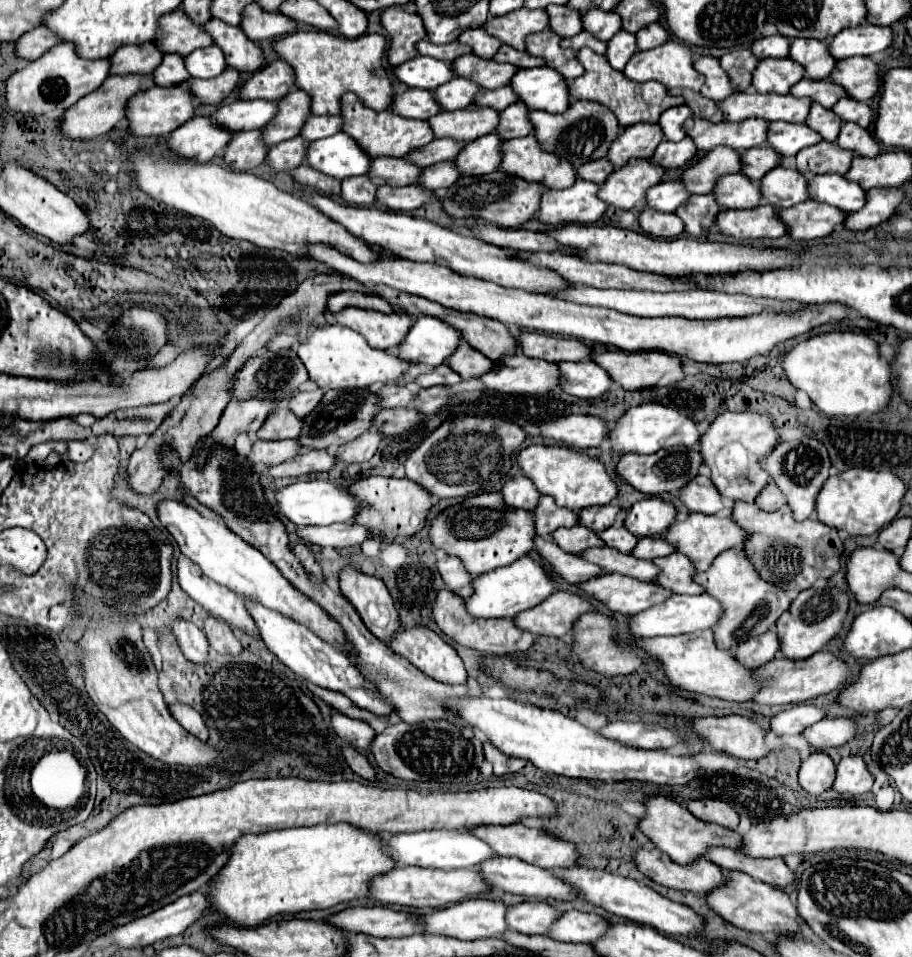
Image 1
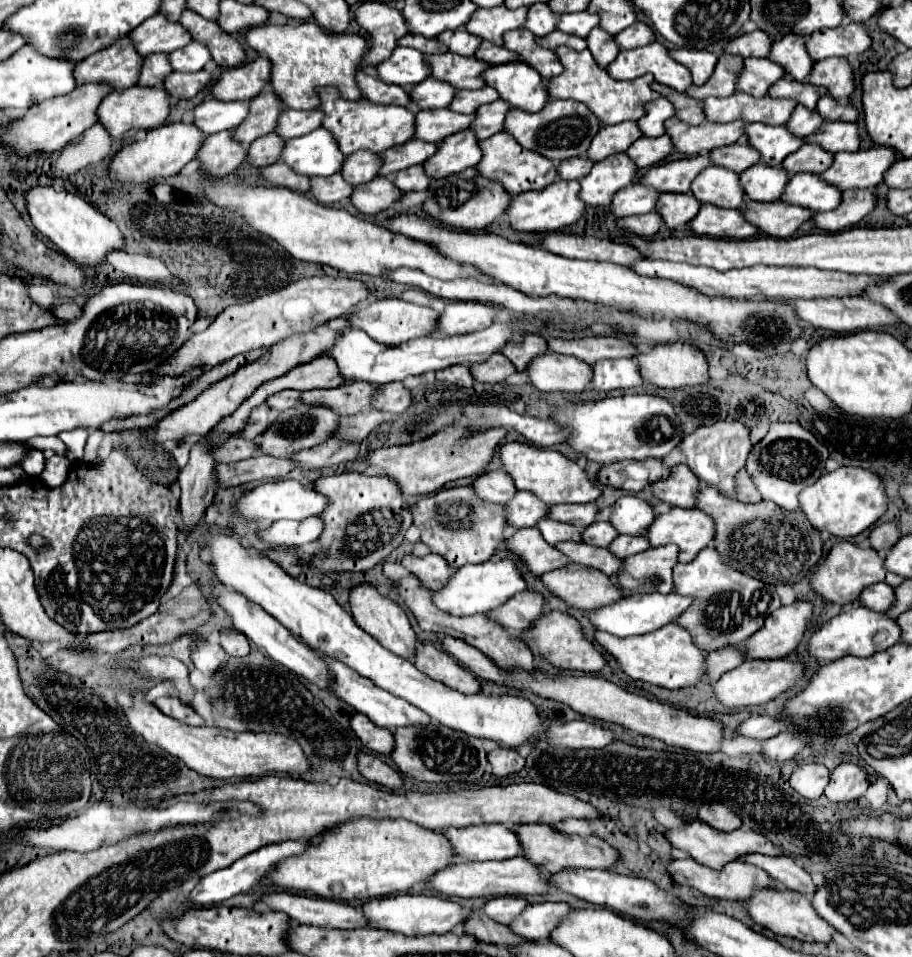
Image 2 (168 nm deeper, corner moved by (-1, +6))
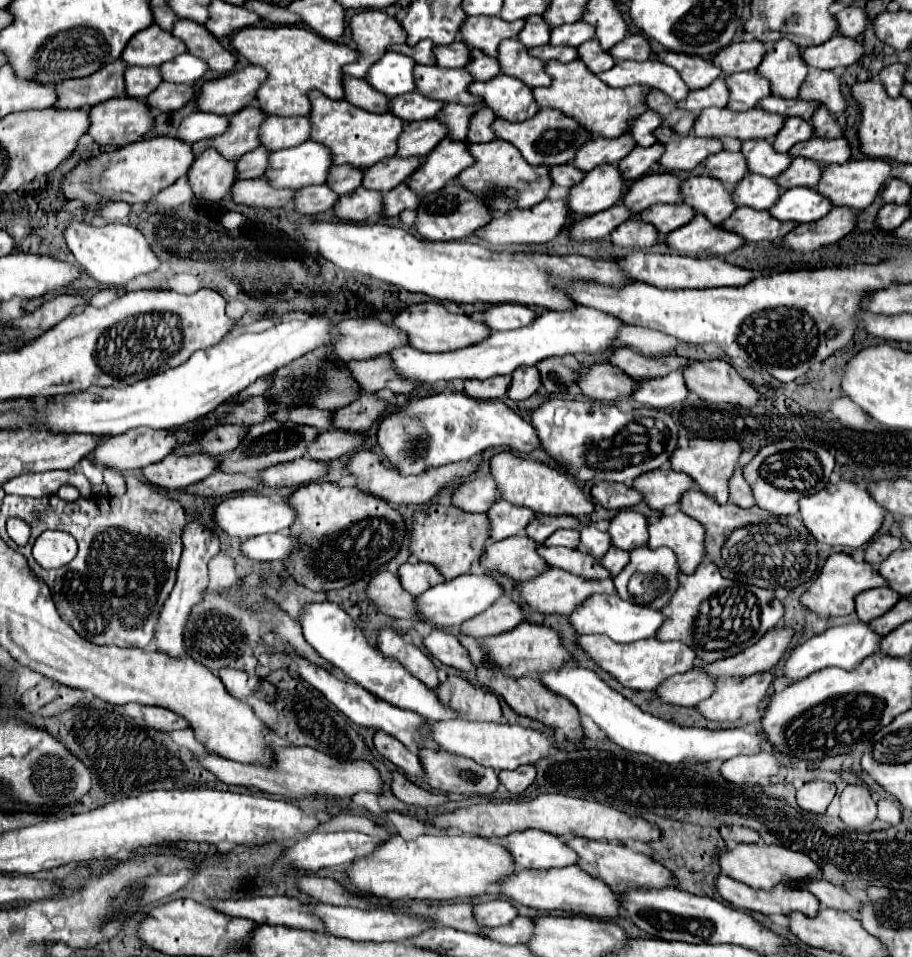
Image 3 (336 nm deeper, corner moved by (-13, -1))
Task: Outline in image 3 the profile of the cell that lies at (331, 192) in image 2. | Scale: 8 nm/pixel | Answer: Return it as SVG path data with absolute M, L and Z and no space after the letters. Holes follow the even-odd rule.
M314 185L298 189L298 199L294 199L294 209L306 215L318 215L330 211L338 201L338 195L328 185Z

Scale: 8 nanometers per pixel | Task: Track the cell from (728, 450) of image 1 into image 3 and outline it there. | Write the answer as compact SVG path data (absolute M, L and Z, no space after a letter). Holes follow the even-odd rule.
M692 439L688 449L680 449L678 453L674 453L674 459L670 459L670 461L672 461L672 469L684 471L686 475L690 475L706 495L714 497L720 505L724 505L730 499L728 483L730 483L734 469L738 467L738 459L740 459L742 451L744 451L744 447L736 439L726 439L726 441L722 441L722 439Z

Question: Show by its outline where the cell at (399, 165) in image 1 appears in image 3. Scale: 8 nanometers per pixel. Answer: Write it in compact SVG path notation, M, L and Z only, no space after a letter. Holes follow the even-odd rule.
M334 165L330 169L330 179L326 183L334 193L348 195L362 187L362 169L354 165Z

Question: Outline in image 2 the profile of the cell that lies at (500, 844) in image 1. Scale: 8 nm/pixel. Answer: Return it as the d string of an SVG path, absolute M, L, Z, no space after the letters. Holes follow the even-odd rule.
M522 824L516 828L516 834L524 846L524 856L532 860L536 866L550 874L558 874L562 870L578 870L578 868L604 868L610 870L618 860L618 850L614 850L602 838L582 838L578 834L566 834L546 824Z

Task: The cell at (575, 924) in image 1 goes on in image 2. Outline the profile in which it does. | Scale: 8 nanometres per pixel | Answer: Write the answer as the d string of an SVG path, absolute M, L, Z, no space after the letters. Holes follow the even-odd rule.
M542 902L530 904L522 910L518 920L512 920L508 928L518 932L518 936L526 940L546 940L552 928L558 924L562 916L566 916L572 908L564 902Z

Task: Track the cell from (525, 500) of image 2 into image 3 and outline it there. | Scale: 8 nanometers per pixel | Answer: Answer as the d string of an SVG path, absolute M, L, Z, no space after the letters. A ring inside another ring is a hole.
M498 501L494 503L494 507L490 507L488 517L492 523L494 541L500 541L512 535L522 535L528 523L536 517L536 513L528 507L518 507L508 501Z

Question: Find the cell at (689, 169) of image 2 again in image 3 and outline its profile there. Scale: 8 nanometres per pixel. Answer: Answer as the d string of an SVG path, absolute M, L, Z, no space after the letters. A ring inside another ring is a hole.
M672 173L644 175L626 193L624 203L638 213L656 203L682 203L680 179Z

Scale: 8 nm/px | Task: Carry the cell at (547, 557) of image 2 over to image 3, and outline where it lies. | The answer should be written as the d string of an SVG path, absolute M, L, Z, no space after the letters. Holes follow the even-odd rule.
M526 535L494 541L486 547L486 559L482 559L480 565L486 571L502 571L514 581L530 581L550 567L538 555L538 547L542 547L542 543L526 539Z

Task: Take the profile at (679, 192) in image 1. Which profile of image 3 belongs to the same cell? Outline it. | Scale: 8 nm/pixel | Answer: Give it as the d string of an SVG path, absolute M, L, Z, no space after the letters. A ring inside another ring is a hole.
M616 203L608 211L600 211L590 215L570 227L570 237L584 241L584 239L608 239L610 233L628 219L636 219L638 215L632 213L624 203Z

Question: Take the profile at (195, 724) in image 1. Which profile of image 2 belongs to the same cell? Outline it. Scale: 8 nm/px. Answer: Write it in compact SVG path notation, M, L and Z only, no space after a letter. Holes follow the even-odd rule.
M166 696L156 698L156 700L154 700L154 706L156 706L158 710L162 710L166 716L176 718L176 720L180 720L180 722L184 722L184 724L204 726L204 720L202 720L192 708L180 704L180 700L176 700L176 698L166 698Z

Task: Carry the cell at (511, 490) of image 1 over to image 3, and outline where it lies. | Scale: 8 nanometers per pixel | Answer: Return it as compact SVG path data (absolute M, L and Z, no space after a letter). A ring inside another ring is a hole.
M476 477L474 481L466 481L462 483L454 493L452 493L452 503L456 507L462 507L464 511L468 513L486 513L496 501L500 499L500 493L498 493L498 485L492 477Z

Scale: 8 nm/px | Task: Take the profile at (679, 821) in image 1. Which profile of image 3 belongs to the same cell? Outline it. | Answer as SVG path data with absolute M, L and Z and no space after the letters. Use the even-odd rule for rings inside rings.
M740 843L732 849L726 849L718 855L718 865L724 875L742 881L754 889L770 889L774 883L788 883L788 881L806 881L814 879L820 871L814 861L808 859L804 853L794 853L780 845L764 845L764 843Z

